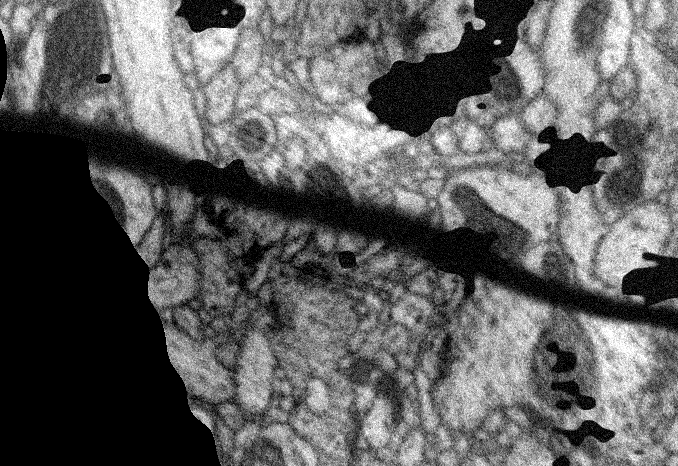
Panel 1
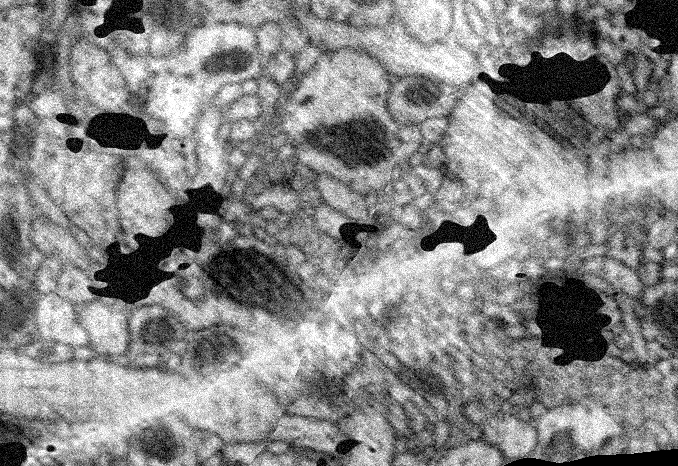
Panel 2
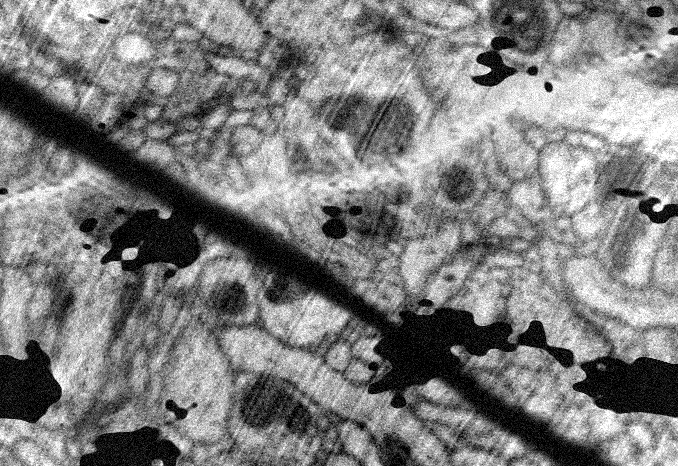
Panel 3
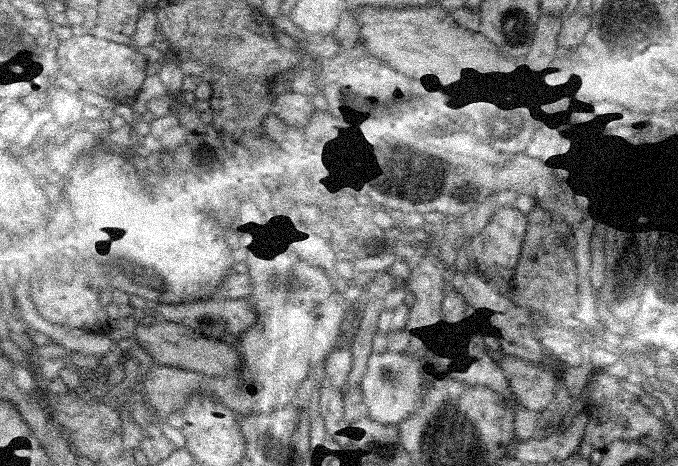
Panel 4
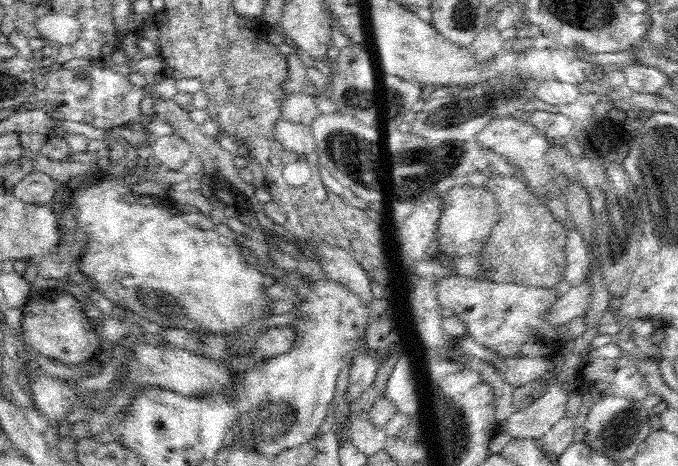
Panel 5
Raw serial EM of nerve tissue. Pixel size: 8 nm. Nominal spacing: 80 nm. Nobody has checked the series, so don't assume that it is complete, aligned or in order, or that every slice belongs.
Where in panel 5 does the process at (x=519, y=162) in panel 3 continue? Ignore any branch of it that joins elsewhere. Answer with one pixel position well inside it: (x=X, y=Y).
(x=509, y=134)

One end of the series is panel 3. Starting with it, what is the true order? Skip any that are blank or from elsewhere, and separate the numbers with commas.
3, 1, 2, 4, 5

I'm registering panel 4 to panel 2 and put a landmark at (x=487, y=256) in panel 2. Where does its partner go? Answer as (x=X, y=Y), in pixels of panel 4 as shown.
(x=173, y=122)

